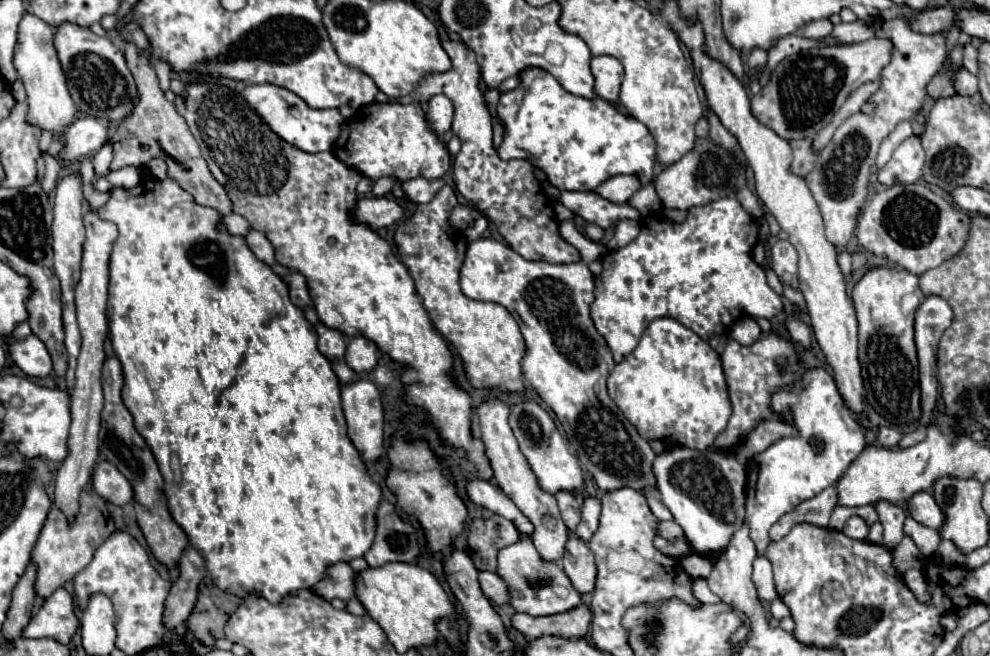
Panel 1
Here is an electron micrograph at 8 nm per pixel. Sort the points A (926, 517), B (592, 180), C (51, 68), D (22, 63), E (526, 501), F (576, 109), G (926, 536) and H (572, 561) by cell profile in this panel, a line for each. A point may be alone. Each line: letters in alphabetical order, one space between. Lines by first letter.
A
B F
C D
E
G
H

